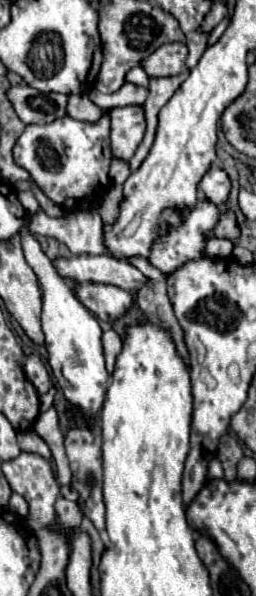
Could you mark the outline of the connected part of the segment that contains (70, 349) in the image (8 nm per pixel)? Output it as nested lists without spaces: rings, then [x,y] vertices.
[[[28,223],[20,227],[20,239],[22,239],[22,251],[26,263],[32,267],[32,271],[38,277],[38,283],[42,287],[42,331],[46,335],[46,349],[48,349],[48,363],[52,367],[52,373],[64,391],[64,397],[68,403],[80,411],[80,415],[94,423],[106,395],[106,383],[108,383],[108,371],[104,367],[104,355],[102,355],[102,329],[98,325],[98,319],[74,297],[70,287],[64,283],[64,279],[56,273],[52,261],[42,251],[36,237],[30,233]]]

